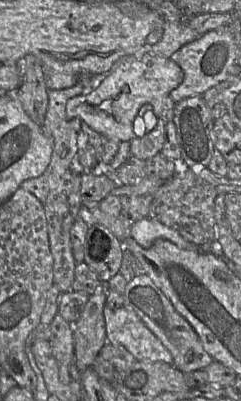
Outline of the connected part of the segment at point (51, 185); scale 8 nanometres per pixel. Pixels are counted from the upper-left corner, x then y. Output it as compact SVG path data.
M110 71L106 72L105 74L82 76L78 82L70 88L48 90L49 103L45 121L42 125L42 131L44 135L51 141L53 146L51 161L41 176L28 179L21 184L21 188L33 194L44 206L49 193L58 186L66 171L75 166L75 161L79 151L78 138L81 130L82 120L79 118L68 119L66 114L66 104L71 98L87 95L93 92L100 86L109 73Z

